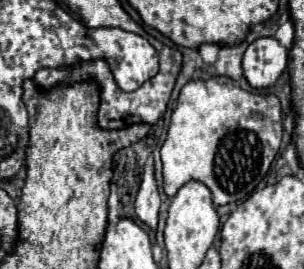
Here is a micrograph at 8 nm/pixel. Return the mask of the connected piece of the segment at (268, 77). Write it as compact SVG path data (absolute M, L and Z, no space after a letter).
M264 36L246 48L242 70L252 88L268 88L286 70L286 64L288 50L274 36Z

